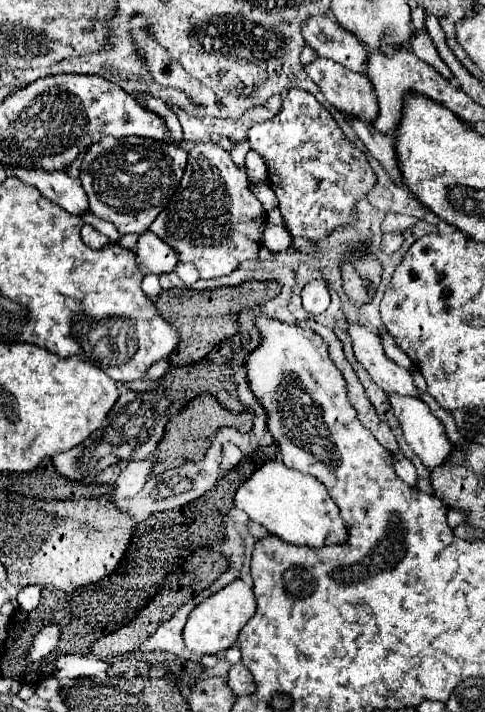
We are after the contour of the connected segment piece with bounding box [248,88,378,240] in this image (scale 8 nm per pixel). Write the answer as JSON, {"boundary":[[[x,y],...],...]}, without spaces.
{"boundary":[[[290,88],[282,98],[282,106],[278,114],[266,122],[256,122],[248,130],[248,142],[254,152],[258,152],[266,166],[270,186],[276,192],[278,208],[286,222],[286,230],[292,238],[310,238],[322,240],[334,234],[340,226],[350,226],[356,220],[356,202],[366,198],[368,192],[376,186],[376,174],[368,164],[364,152],[342,134],[340,126],[332,118],[332,114],[306,90]]]}

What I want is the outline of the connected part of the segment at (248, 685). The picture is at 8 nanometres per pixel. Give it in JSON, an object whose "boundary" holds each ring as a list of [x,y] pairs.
{"boundary":[[[238,662],[238,664],[234,664],[234,666],[230,668],[228,686],[230,686],[230,690],[232,690],[236,696],[250,694],[250,690],[254,688],[254,684],[252,684],[252,674],[246,670],[246,666],[244,666],[242,662]]]}

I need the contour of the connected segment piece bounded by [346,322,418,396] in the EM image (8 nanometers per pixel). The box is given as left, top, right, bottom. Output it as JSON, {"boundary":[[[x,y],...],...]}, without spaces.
{"boundary":[[[346,322],[346,330],[352,338],[356,360],[366,368],[372,380],[384,392],[400,392],[400,394],[416,394],[418,390],[412,382],[412,376],[406,368],[398,366],[384,354],[380,336],[358,322]]]}

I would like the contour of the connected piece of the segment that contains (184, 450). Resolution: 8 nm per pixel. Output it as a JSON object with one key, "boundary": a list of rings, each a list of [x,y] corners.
{"boundary":[[[198,394],[196,398],[192,398],[178,414],[176,418],[170,418],[170,424],[166,424],[166,430],[164,430],[164,436],[154,452],[156,456],[156,462],[154,462],[154,468],[152,468],[152,474],[160,474],[168,468],[174,468],[174,466],[180,466],[182,462],[188,462],[188,460],[198,460],[202,458],[204,454],[204,448],[210,444],[210,434],[214,434],[218,428],[222,426],[232,426],[240,432],[246,432],[246,430],[252,430],[254,426],[254,412],[250,408],[246,408],[238,396],[230,396],[228,398],[216,398],[216,404],[210,400],[210,394]]]}

